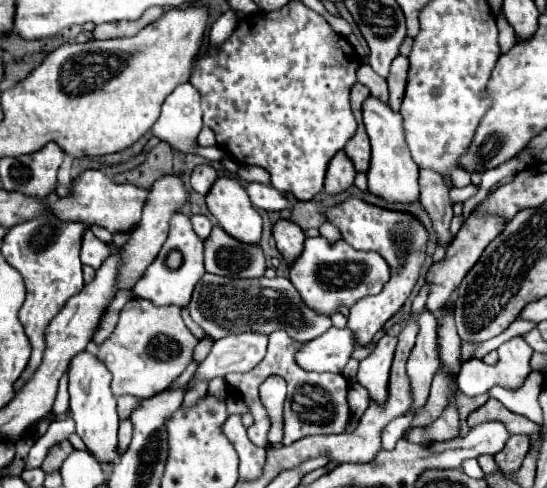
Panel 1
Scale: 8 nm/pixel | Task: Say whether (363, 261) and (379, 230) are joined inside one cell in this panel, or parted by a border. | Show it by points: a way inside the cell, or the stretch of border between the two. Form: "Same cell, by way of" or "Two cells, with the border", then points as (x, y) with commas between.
Two cells, with the border (344, 240), (355, 250), (373, 251), (380, 254), (389, 265), (390, 271)

